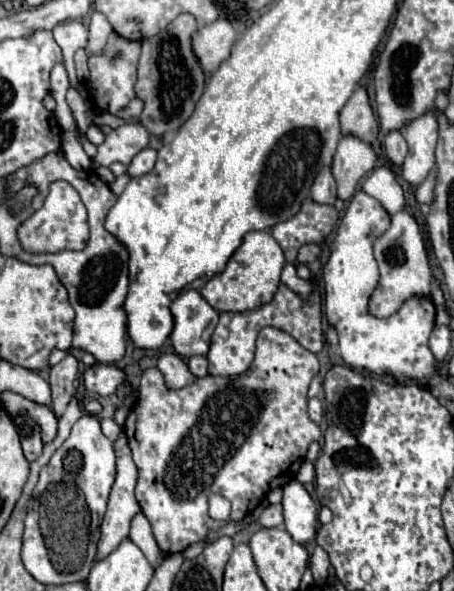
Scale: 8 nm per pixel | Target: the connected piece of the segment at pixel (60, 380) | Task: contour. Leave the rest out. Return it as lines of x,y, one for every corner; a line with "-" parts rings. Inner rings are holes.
67,353
61,363
51,367
51,377
49,377
49,385
53,391
53,407
51,409
57,417
61,417
65,413
65,407
69,405
71,397
75,395
73,381
77,377
77,365
79,365
77,357

